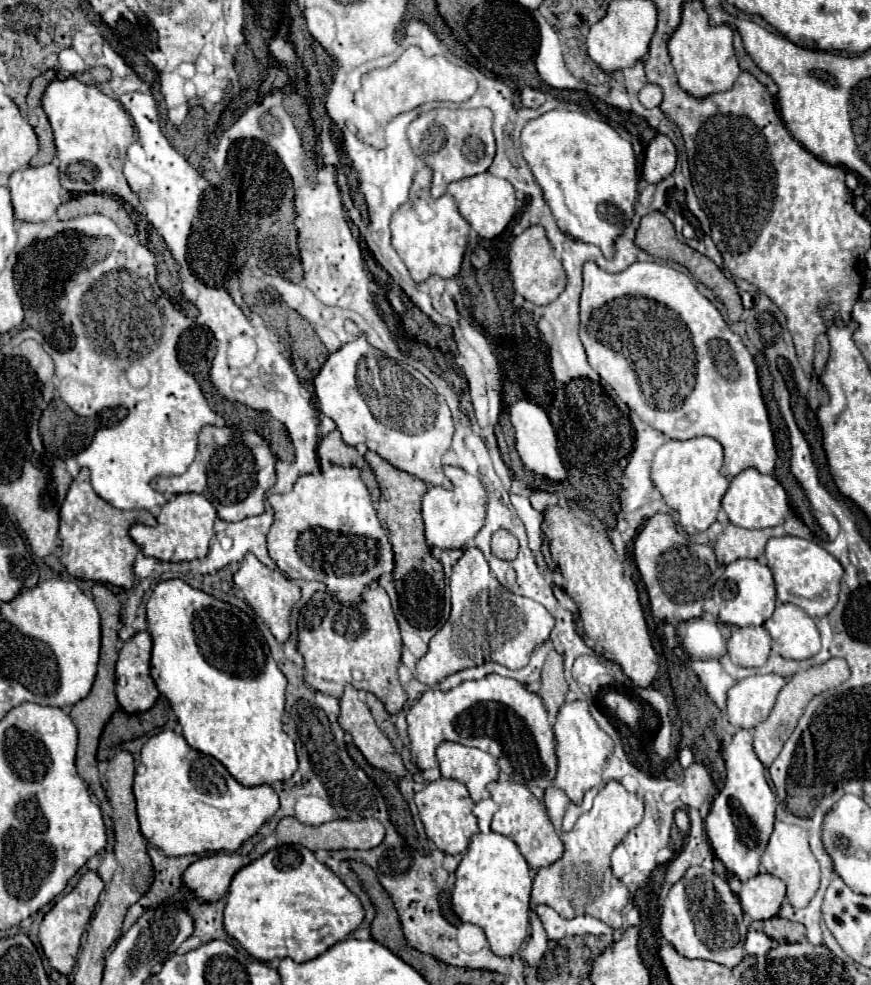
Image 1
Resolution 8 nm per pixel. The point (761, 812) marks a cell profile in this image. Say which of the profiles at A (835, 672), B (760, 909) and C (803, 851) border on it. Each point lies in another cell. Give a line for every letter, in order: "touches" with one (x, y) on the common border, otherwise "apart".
A: touches (755, 752)
B: touches (753, 876)
C: touches (766, 846)

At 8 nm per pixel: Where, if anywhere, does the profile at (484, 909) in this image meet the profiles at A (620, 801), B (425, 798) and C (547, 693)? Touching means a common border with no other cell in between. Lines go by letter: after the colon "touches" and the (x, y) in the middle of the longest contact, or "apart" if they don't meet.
A: touches (530, 907)
B: touches (469, 841)
C: apart

